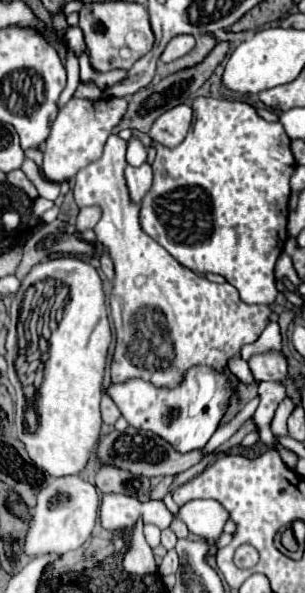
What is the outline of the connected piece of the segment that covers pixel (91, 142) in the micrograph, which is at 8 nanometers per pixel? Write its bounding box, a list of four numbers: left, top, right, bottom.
[43,97,127,183]

